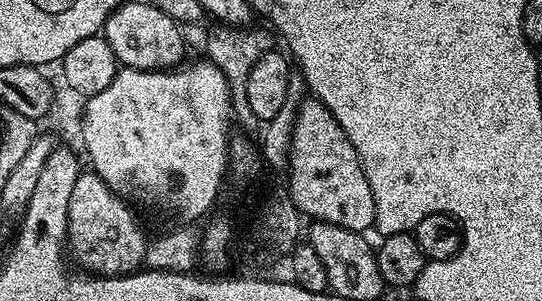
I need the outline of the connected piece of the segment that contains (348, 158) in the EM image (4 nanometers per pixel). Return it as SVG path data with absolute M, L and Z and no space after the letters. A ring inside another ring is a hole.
M316 96L306 97L297 108L289 149L288 174L290 200L306 219L309 217L313 222L326 222L358 232L368 231L373 226L375 200L359 156L351 140L347 140L347 132L339 128L339 120L331 116L329 109Z

